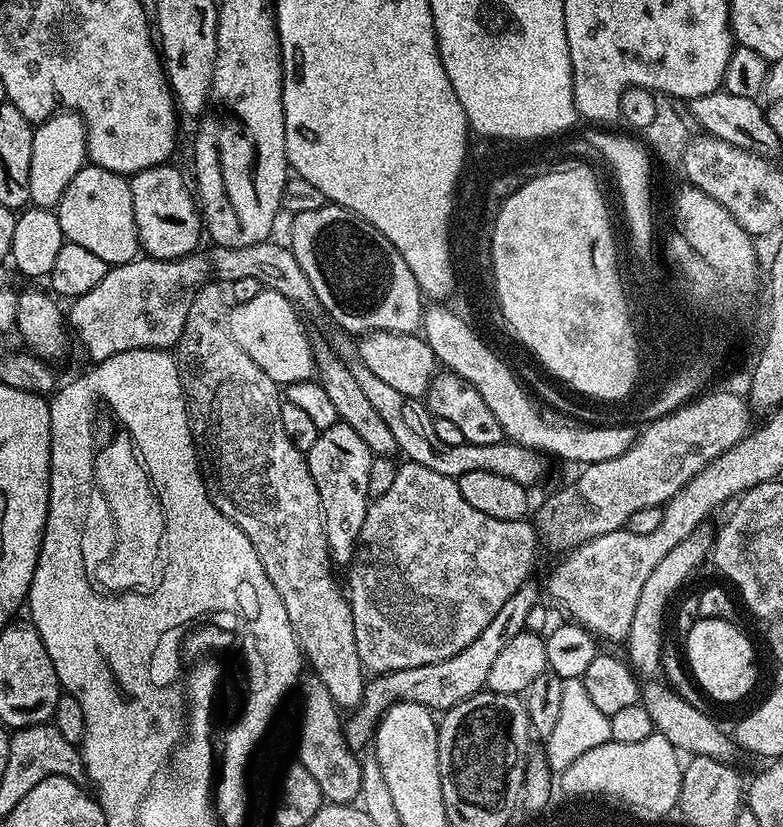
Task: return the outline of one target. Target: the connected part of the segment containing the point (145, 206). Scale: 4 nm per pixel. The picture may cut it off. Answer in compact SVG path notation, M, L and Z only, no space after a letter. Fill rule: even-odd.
M169 162L150 166L150 170L135 172L129 179L130 194L134 198L134 222L145 257L153 260L177 260L197 251L202 236L202 216L193 189L184 176Z

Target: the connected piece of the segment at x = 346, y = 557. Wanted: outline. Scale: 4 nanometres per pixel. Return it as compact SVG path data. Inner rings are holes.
M337 422L318 434L318 442L310 446L306 455L310 478L314 478L314 486L318 486L326 542L332 551L332 559L337 565L347 566L351 564L352 555L356 552L356 540L360 537L362 522L366 522L366 510L370 503L368 480L372 452L366 442L362 442L362 438L350 430L350 426Z

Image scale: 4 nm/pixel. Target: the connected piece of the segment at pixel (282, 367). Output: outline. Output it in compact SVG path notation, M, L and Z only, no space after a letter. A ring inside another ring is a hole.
M273 288L261 290L250 302L233 303L228 317L228 333L246 354L250 354L261 370L278 386L313 379L316 371L316 356L312 352L313 341L308 340L308 332L300 321L301 313L291 301Z

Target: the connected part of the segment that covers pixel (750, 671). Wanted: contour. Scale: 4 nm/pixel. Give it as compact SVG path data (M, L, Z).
M718 618L693 619L688 632L688 668L700 688L720 704L732 704L745 699L745 689L755 689L756 652L752 640L739 628L739 623Z

